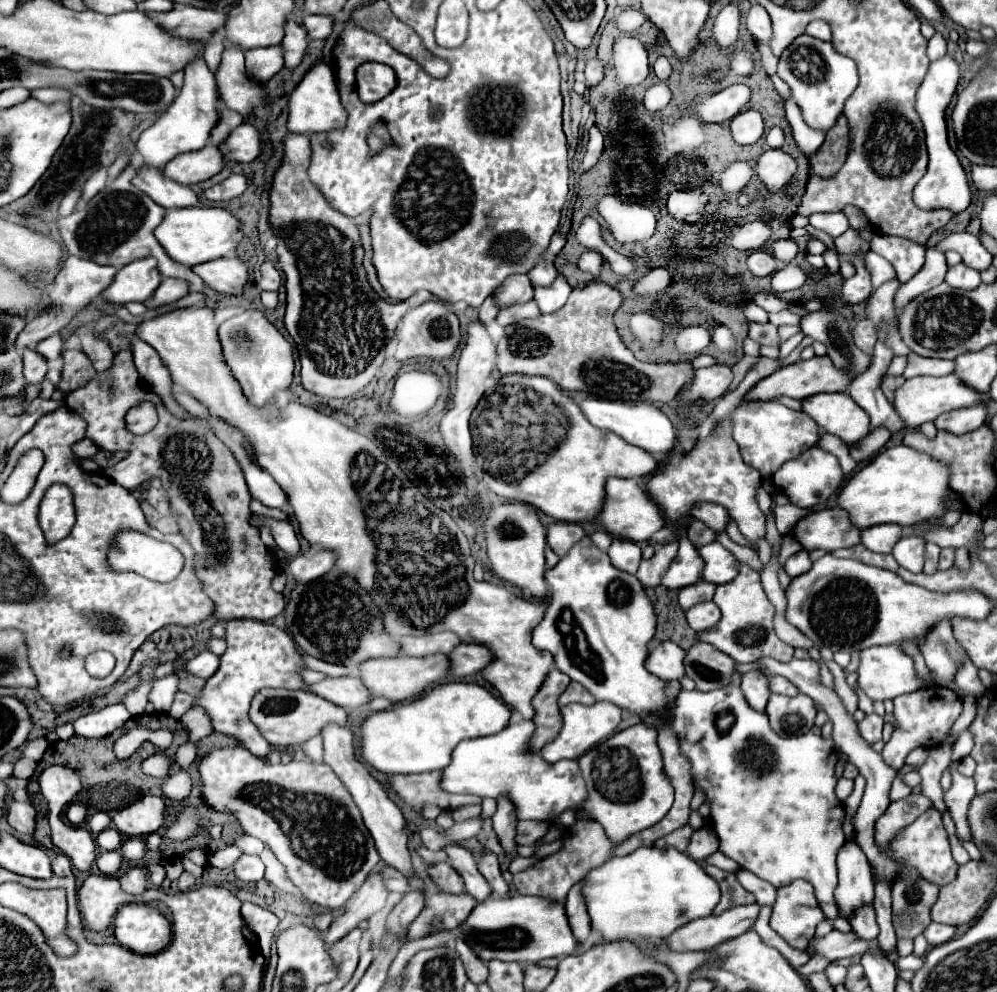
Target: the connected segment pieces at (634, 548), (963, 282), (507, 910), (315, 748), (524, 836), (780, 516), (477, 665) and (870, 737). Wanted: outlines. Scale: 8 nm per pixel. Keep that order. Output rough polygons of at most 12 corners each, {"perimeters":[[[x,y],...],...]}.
{"perimeters":[[[615,537],[607,555],[611,563],[635,573],[641,561],[639,545]],[[961,263],[949,267],[947,283],[955,289],[975,289],[979,271]],[[489,897],[465,921],[479,959],[583,949],[565,901]],[[321,735],[301,745],[301,751],[311,761],[323,759]],[[519,821],[517,843],[533,845],[549,829],[543,821]],[[795,505],[775,507],[775,525],[787,535],[813,509]],[[461,643],[449,675],[459,679],[485,669],[495,659],[487,645]],[[871,713],[859,723],[865,741],[881,739],[883,717]]]}

